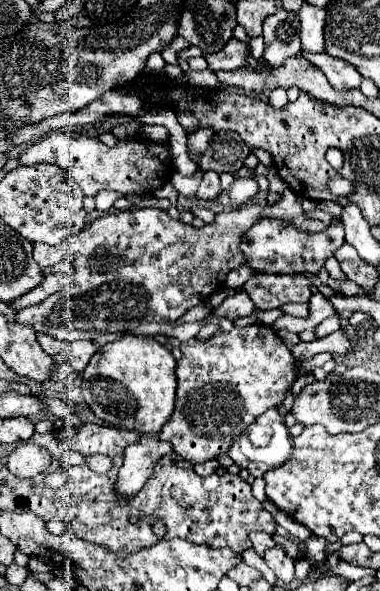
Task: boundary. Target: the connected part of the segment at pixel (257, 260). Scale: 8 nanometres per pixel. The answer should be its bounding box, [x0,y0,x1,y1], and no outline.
[240,218,344,274]

